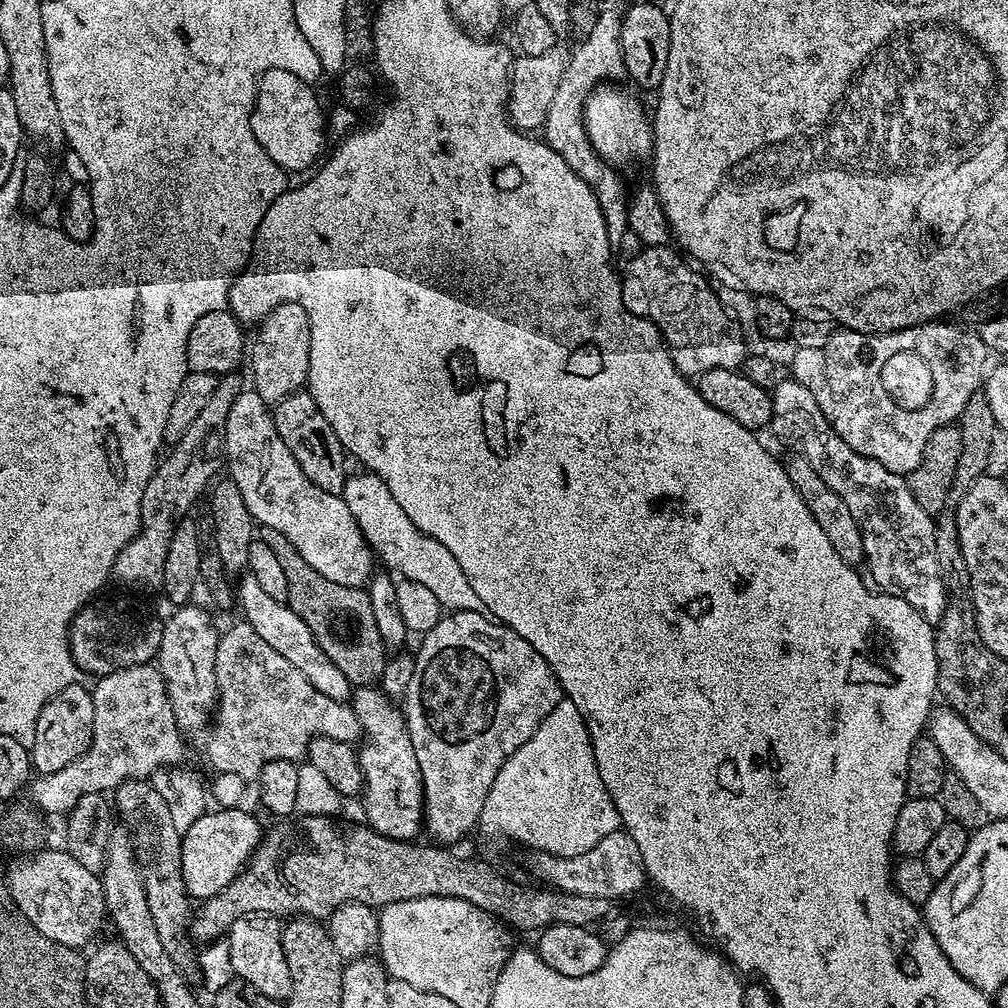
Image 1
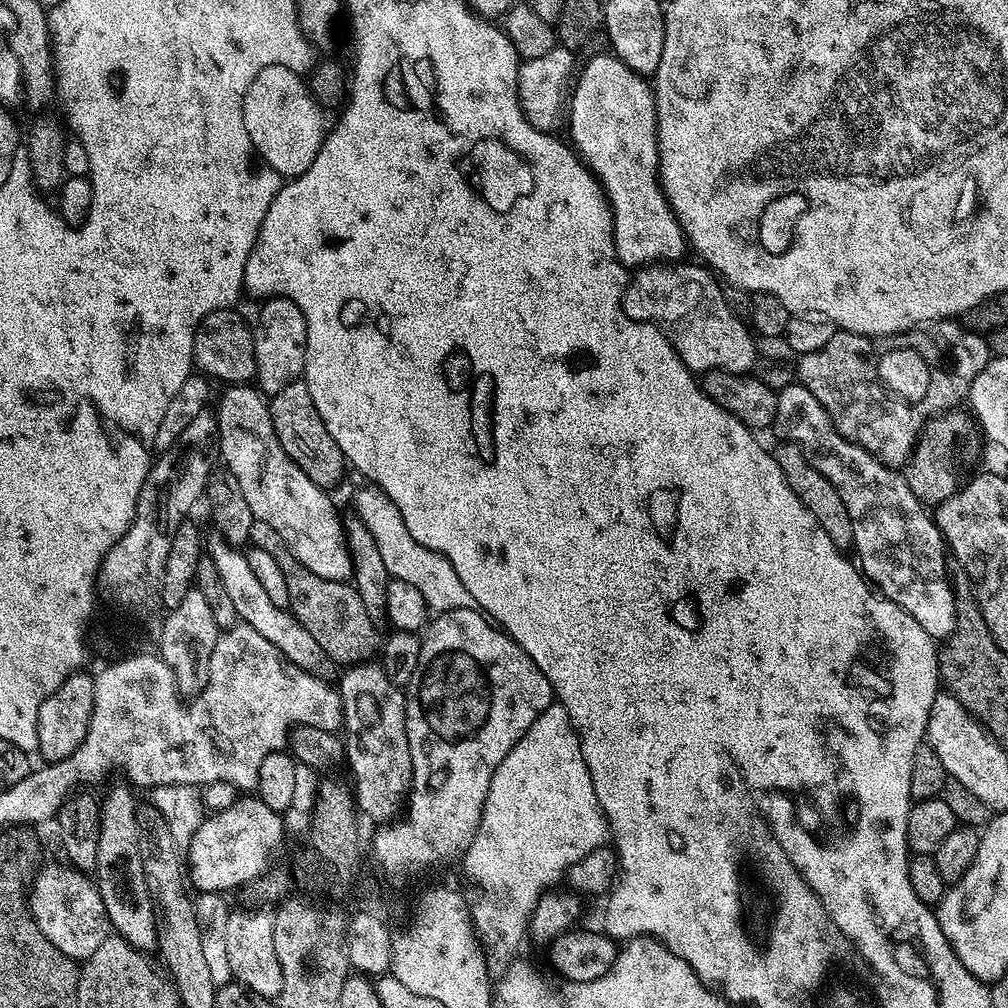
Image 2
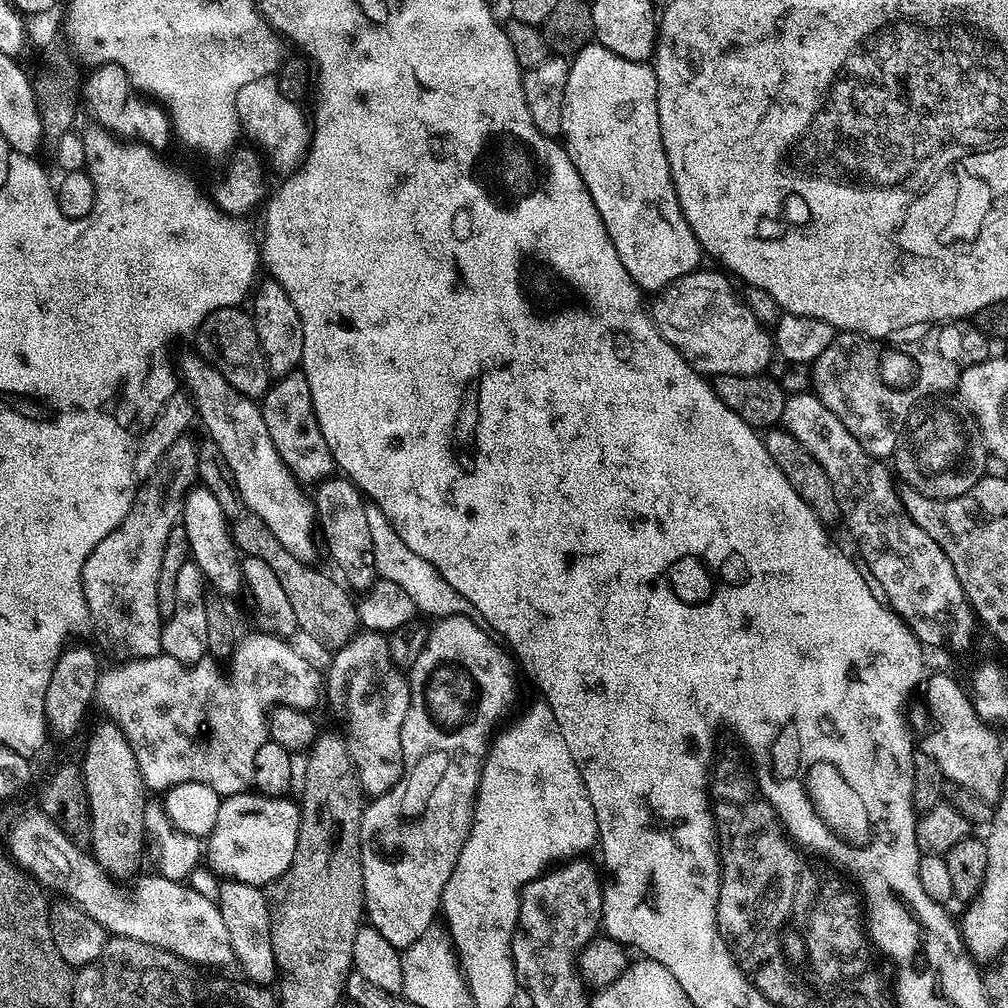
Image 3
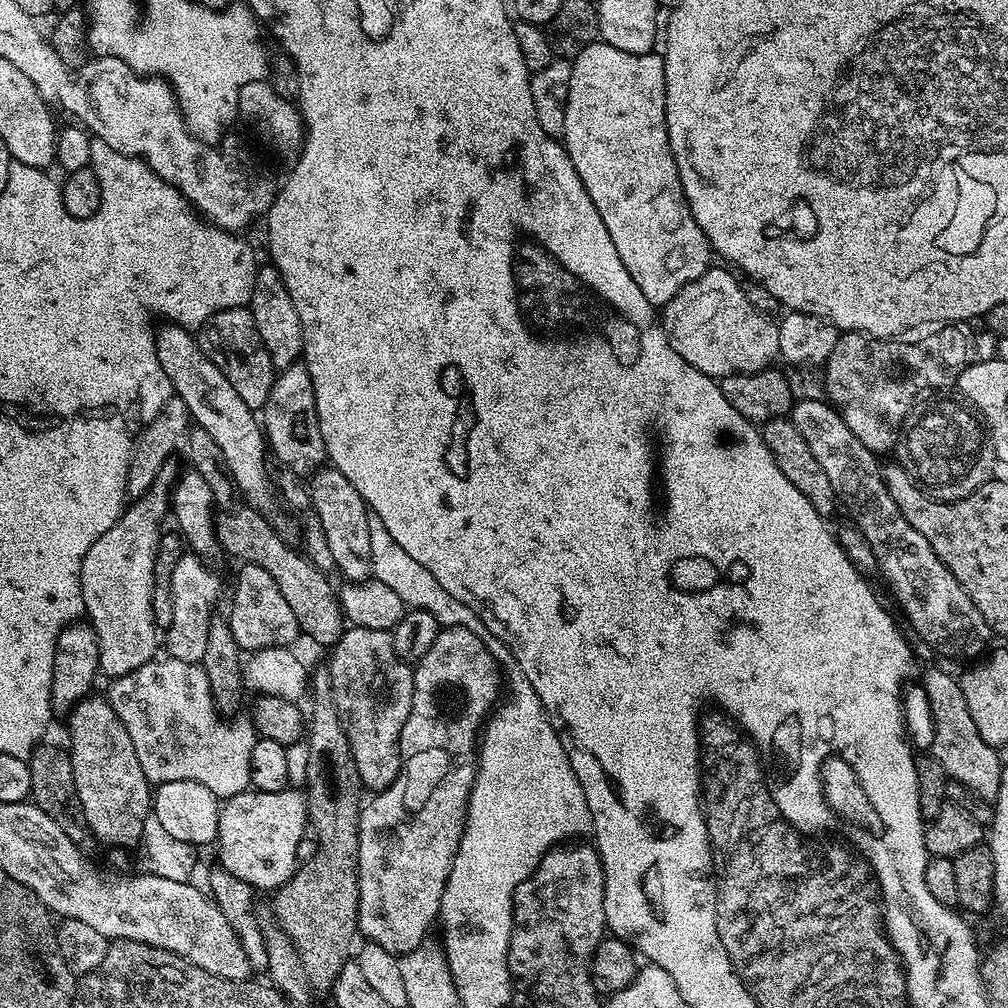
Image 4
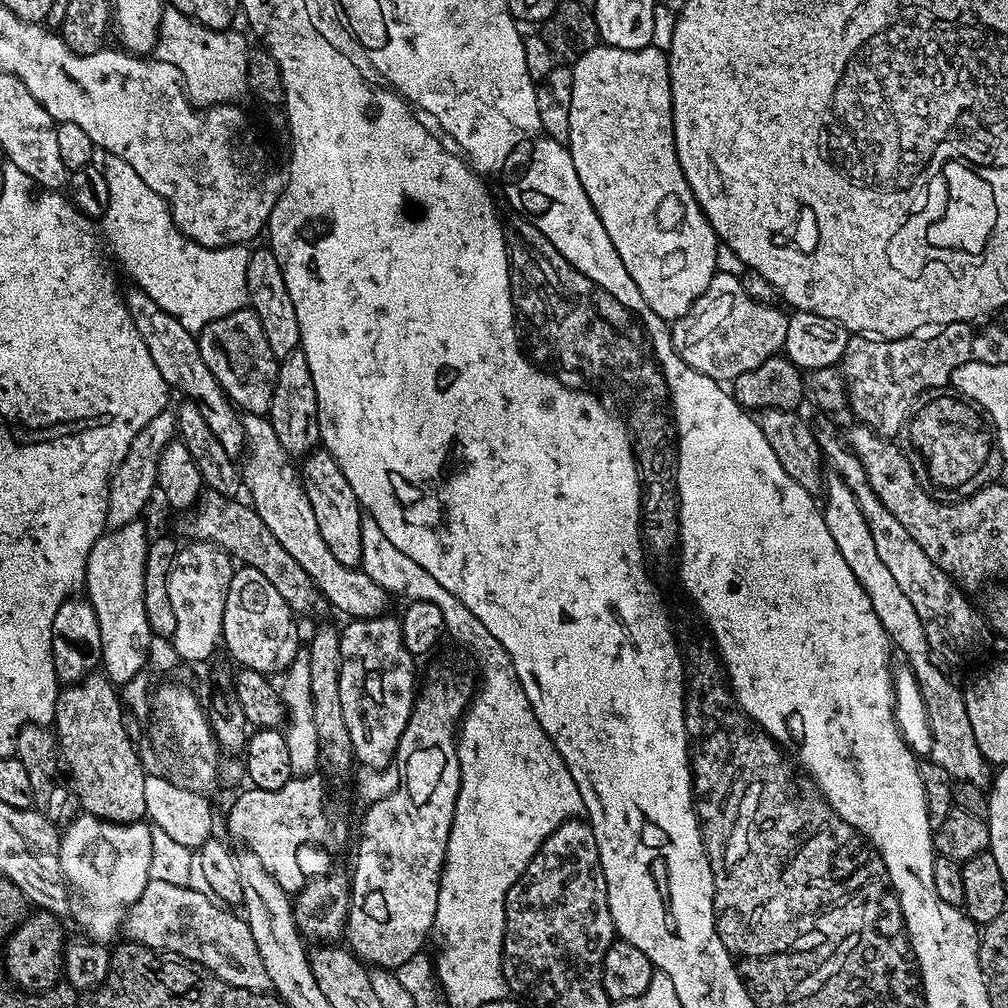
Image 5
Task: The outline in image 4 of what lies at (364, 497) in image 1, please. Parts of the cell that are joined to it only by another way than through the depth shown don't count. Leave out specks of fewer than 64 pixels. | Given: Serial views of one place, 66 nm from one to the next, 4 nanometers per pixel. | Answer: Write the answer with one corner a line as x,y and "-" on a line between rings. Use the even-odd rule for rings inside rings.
370,515
370,558
374,579
386,582
386,586
397,591
409,609
417,608
434,614
441,626
469,628
477,634
485,631
485,621
480,621
481,613
464,601
454,598
454,594
450,594
450,590
446,590
442,582
438,582
438,578
434,578
434,574
430,574
426,566
422,566
422,562
414,562
414,558
410,558
410,554
406,554
406,550
402,550
402,546
398,546
394,538
390,538
390,530
382,526
382,518
374,515

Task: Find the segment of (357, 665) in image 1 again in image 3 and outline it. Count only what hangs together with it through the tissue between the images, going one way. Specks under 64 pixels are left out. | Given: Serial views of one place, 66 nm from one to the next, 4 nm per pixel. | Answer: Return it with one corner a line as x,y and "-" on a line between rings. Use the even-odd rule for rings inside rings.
245,514
231,525
231,530
236,547
244,556
262,558
262,562
266,562
266,566
274,570
278,582
282,582
282,590
286,590
286,598
290,598
296,627
301,633
305,632
310,639
325,644
328,650
338,649
352,640
361,627
360,615
356,612
357,601
335,575
327,576
326,573
312,568
316,566
311,563
294,558
294,554
290,554
290,550
286,550
286,546
282,546
282,542
274,538
262,518

